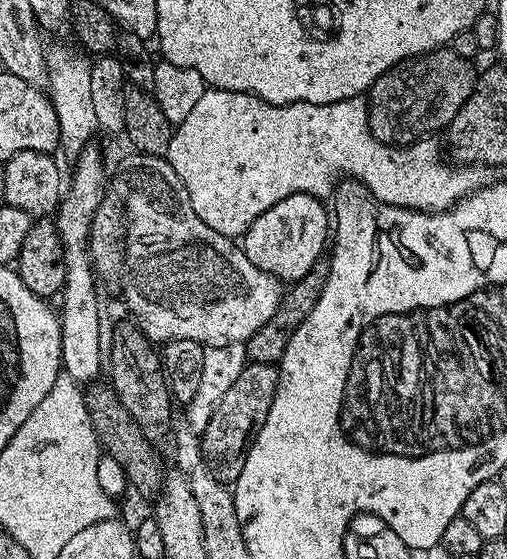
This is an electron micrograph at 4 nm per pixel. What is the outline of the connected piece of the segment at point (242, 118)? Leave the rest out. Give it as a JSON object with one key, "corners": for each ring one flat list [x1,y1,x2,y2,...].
{"corners":[[209,87,206,88,203,99,199,99,199,103,195,103,191,115,187,115,187,119,183,119,183,123,176,125,168,138,167,160,171,163,171,167,175,167,175,175,179,175,179,179,183,179,183,187,187,187,187,195,191,199,191,207,195,207,195,215,199,215,199,219,203,219,203,223,207,223,207,227,219,231,219,235,241,239,244,238,246,229,251,227,251,223,255,223,255,219,259,219,259,215,263,215,264,209,275,207,275,203,287,199,287,195,306,193,322,199,332,198,333,188,337,186,340,177,366,185,369,194,375,200,383,202,384,205,394,205,400,209,418,209,421,213,443,213,446,209,453,208,461,198,469,196,474,189,490,184,491,176,489,177,490,170,488,168,480,165,458,165,450,163,448,160,445,162,441,158,441,153,437,150,435,142,436,140,426,139,404,147,379,143,373,138,369,130,369,106,364,96,343,99,339,103,331,103,330,105,307,103,306,101,296,101,290,105,272,105,263,99,252,97,250,93,236,93,235,91]]}

